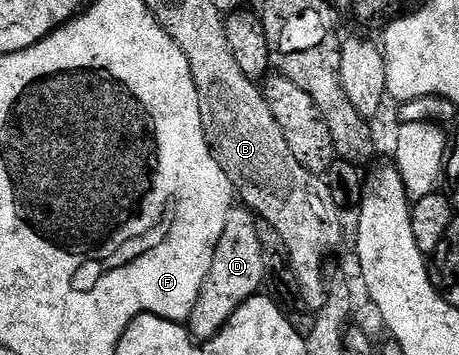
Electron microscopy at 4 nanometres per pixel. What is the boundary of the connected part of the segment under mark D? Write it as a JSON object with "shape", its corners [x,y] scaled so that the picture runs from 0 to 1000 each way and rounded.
{"shape":[[[508,577],[501,608],[492,608],[484,676],[475,676],[475,699],[466,710],[466,744],[458,744],[458,777],[449,777],[449,800],[440,800],[431,856],[423,856],[423,879],[414,879],[405,910],[420,952],[464,952],[497,910],[501,890],[510,890],[527,854],[569,825],[573,806],[566,803],[580,794],[588,763],[584,735],[575,727],[571,676],[562,665],[564,639],[560,606],[538,580]]]}

